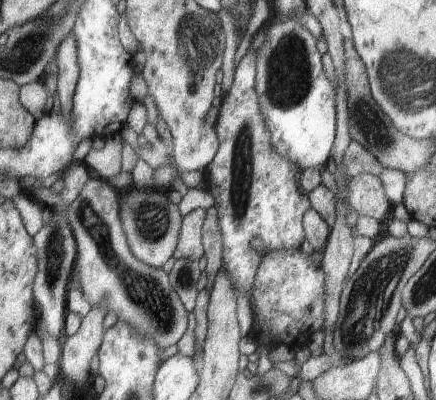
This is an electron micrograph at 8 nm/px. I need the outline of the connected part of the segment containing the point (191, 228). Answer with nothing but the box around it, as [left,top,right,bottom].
[175,208,208,259]

